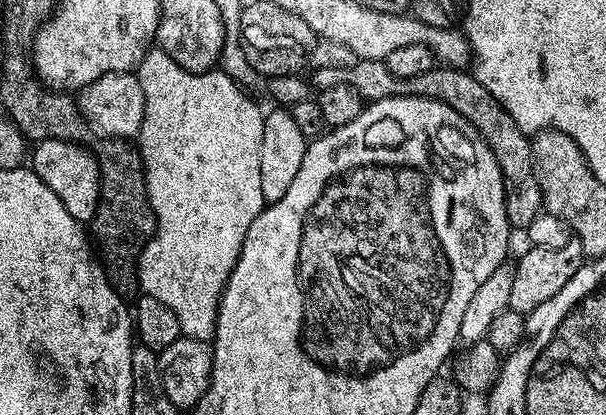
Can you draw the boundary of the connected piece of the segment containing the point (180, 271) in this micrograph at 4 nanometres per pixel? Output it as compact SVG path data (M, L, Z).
M233 38L226 39L225 48L221 51L219 61L220 70L188 72L183 70L183 66L176 64L162 48L156 46L149 49L147 55L143 58L143 62L135 69L139 86L143 86L143 102L145 103L143 126L141 127L141 133L135 137L135 144L140 151L141 161L145 167L145 193L149 196L149 205L157 219L157 229L154 230L152 238L145 243L145 249L135 262L137 265L137 283L144 295L159 298L159 302L163 302L163 306L167 306L167 310L171 310L175 314L175 318L179 318L181 335L206 342L212 341L215 334L221 295L225 289L227 278L241 253L243 238L247 238L247 230L251 226L251 222L255 222L255 218L259 218L259 214L267 207L263 198L263 189L259 186L259 146L263 142L265 116L263 111L261 112L260 106L237 85L242 84L245 88L264 89L267 80L266 77L261 75L261 71L251 63L246 49L236 39L234 40Z

